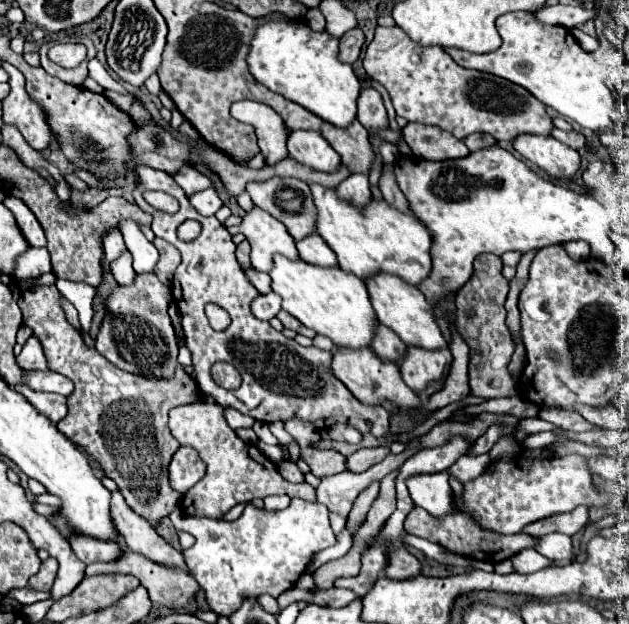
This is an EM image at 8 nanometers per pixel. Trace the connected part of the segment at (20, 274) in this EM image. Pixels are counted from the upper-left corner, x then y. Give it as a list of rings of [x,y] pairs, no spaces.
[[[29,248],[23,256],[17,258],[13,276],[17,280],[23,280],[23,278],[31,278],[31,276],[41,276],[45,272],[51,272],[49,252],[45,248]]]

